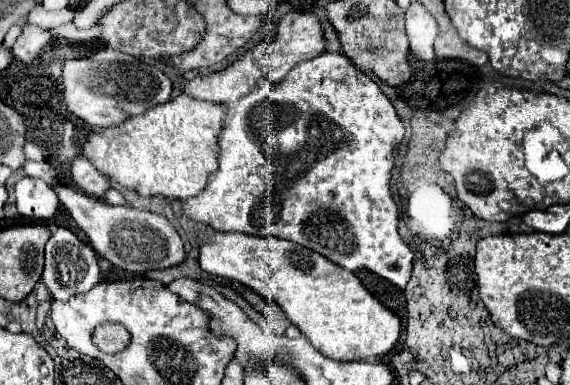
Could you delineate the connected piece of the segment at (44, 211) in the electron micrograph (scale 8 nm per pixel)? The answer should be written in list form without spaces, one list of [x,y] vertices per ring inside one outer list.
[[[22,177],[16,183],[16,207],[20,215],[36,221],[46,221],[54,217],[58,205],[60,201],[56,191],[42,179]]]

